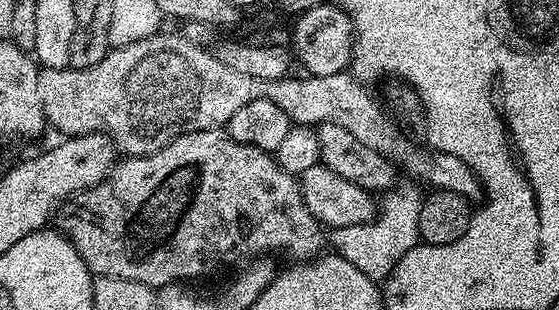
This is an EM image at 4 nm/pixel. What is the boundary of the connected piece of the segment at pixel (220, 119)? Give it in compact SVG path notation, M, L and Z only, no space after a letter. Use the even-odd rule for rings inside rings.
M160 32L145 40L137 40L135 44L125 44L108 50L100 62L89 68L40 69L37 76L37 93L41 95L41 108L45 112L50 129L60 130L60 135L63 136L108 134L116 147L127 156L152 154L183 134L226 127L227 121L241 108L245 108L245 104L250 104L253 100L273 100L273 104L277 104L277 108L281 108L281 112L285 112L285 116L289 116L291 123L296 126L318 128L323 122L341 124L341 128L353 132L353 136L357 136L361 144L373 148L373 152L381 152L387 162L393 163L396 171L403 173L404 170L411 177L408 179L412 183L424 182L431 190L457 192L469 200L475 200L478 194L480 197L479 179L460 158L426 145L418 146L413 139L406 138L395 127L394 120L387 118L386 112L375 103L374 96L366 90L368 87L354 76L356 77L354 73L344 72L337 76L288 76L277 80L257 80L257 76L245 76L242 72L221 64L221 60L217 60L210 49L202 50L197 43L190 42L179 34Z

